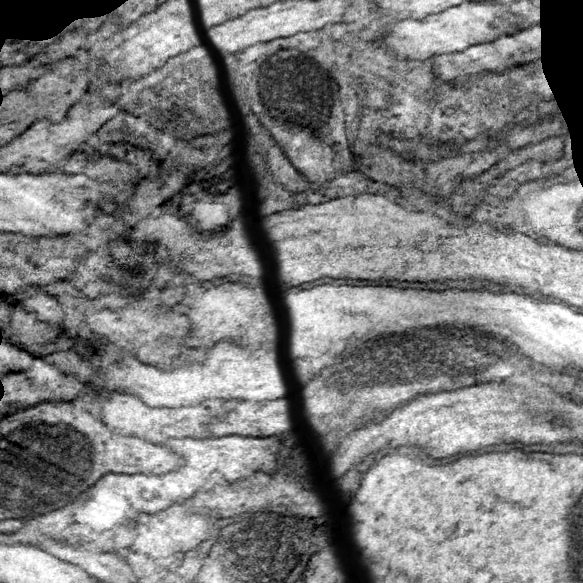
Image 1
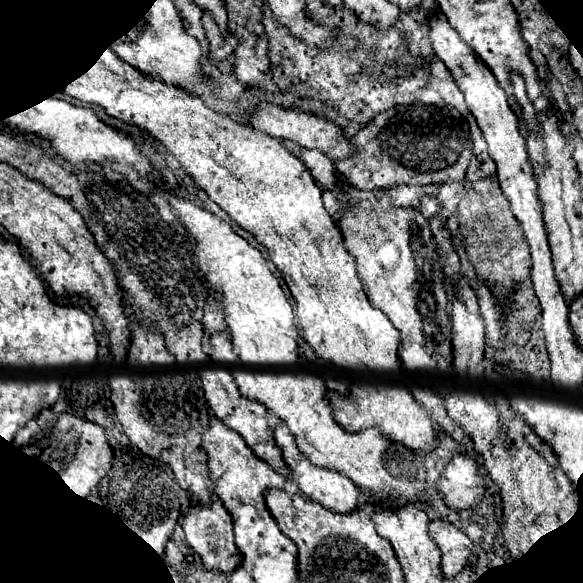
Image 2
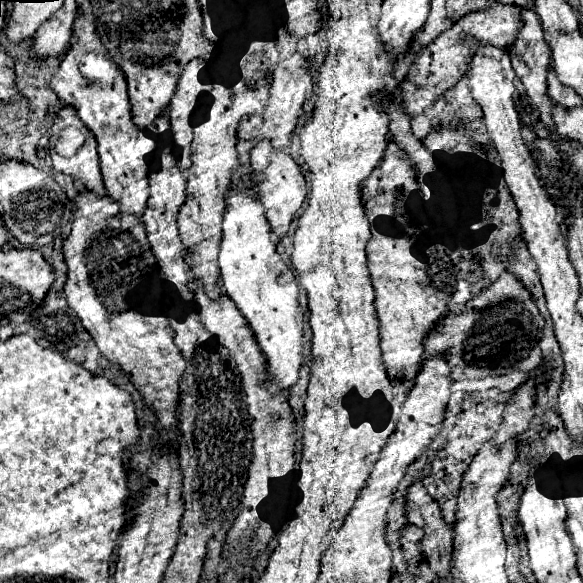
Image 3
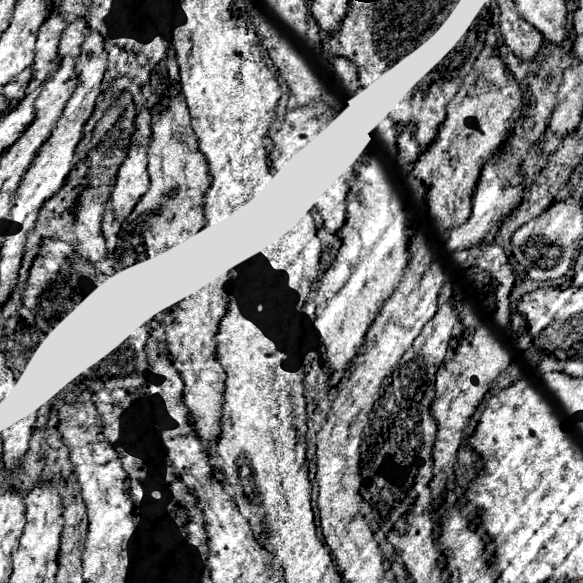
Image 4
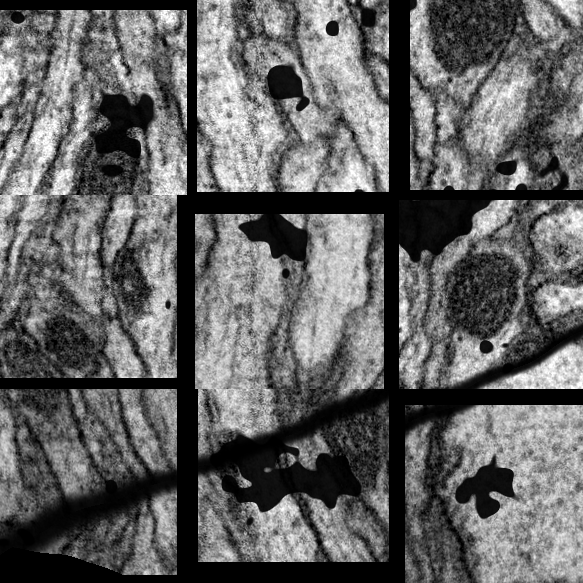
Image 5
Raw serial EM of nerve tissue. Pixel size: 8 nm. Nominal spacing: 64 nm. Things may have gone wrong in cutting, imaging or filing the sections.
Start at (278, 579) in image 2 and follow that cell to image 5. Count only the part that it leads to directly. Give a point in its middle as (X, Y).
(497, 107)

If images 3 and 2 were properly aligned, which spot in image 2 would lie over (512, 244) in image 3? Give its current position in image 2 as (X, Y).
(492, 203)

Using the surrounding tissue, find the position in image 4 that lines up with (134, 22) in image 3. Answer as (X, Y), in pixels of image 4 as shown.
(427, 26)

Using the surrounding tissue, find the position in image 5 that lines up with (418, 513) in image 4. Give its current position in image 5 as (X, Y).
(384, 470)

